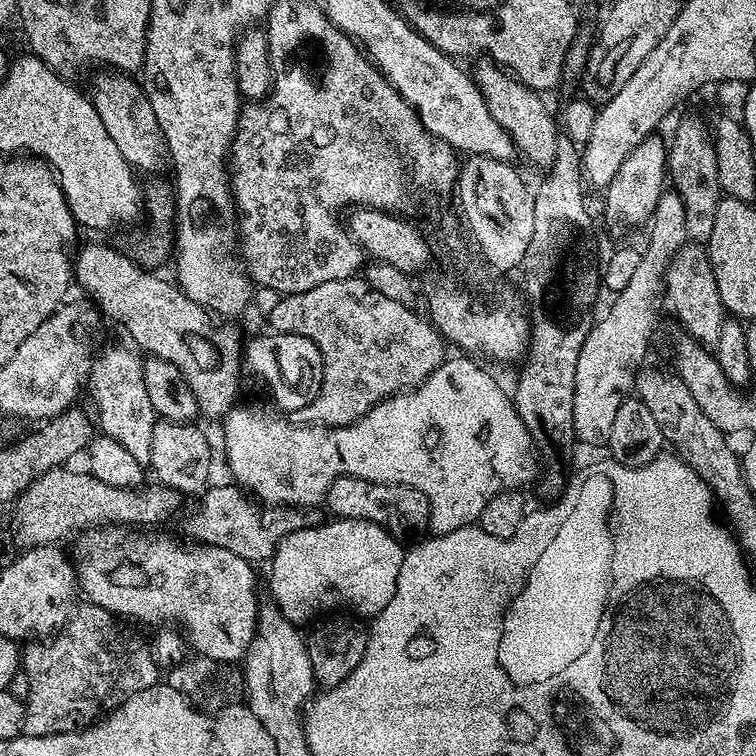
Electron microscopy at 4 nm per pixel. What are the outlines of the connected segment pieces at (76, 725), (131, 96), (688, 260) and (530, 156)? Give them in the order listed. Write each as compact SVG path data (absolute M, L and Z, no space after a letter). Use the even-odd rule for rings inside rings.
M88 606L85 609L77 620L68 625L65 623L47 642L32 642L36 644L29 643L29 648L23 649L22 670L30 682L29 696L24 705L23 735L57 736L78 732L113 712L119 704L134 698L134 694L161 683L162 668L156 662L156 654L149 641L147 644L138 633L120 628L121 621L105 608Z
M104 70L101 76L92 80L90 99L98 110L98 118L102 118L102 126L106 126L106 134L114 138L114 146L122 153L122 158L137 173L156 172L166 164L166 145L164 135L158 126L158 118L154 118L154 110L148 101L143 87L136 84L135 79L115 70Z
M685 243L683 248L676 251L664 271L664 290L667 303L668 300L672 303L672 312L680 319L683 331L701 346L716 345L726 313L712 277L707 251L699 243Z
M484 58L474 71L476 89L486 102L486 110L494 114L494 122L502 126L512 138L517 151L534 166L541 170L547 169L553 163L560 130L556 121L550 116L543 100L544 98L532 88L527 88L511 72ZM481 63L481 64L480 64Z

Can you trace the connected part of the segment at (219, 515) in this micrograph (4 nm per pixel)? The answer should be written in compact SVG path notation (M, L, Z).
M228 484L209 487L199 497L196 513L184 520L184 532L188 535L185 537L198 544L230 550L230 554L249 562L271 561L276 545L291 532L305 527L305 513L300 510L264 510L260 513L261 509L239 487Z

